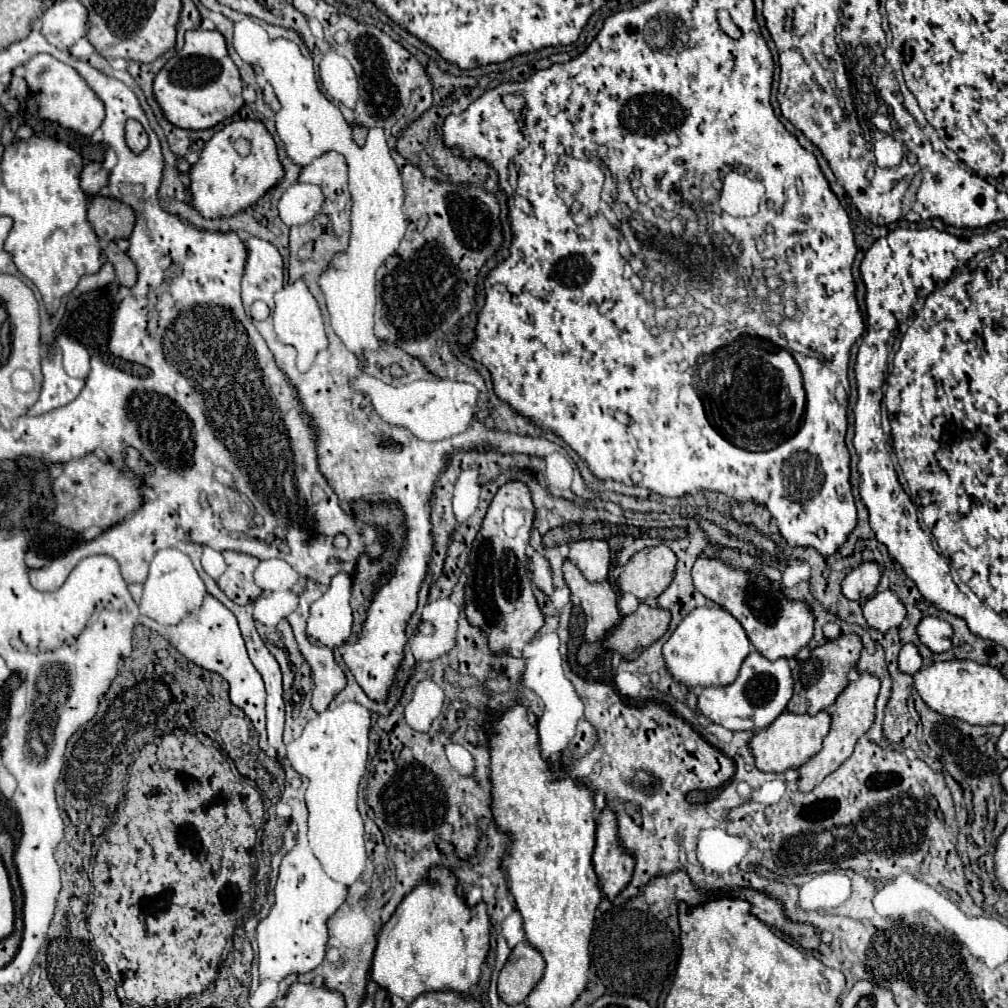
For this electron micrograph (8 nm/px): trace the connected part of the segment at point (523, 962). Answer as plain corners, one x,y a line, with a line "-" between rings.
528,942
518,944
498,976
498,996
506,1004
520,1004
542,978
544,960

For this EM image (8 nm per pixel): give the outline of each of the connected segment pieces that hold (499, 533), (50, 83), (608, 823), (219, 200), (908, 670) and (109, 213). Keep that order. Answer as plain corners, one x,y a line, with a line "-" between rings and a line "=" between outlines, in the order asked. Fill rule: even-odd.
508,482
508,484
506,484
506,486
502,486
502,488
500,488
500,490
498,490
498,492
496,492
496,496
494,496
494,500
492,500
492,504
490,504
490,508
488,508
488,512
486,512
486,518
484,518
484,522
482,522
482,528
480,528
480,530
478,530
478,534
476,534
476,538
474,538
474,542
472,542
472,552
470,552
470,568
472,568
472,574
470,574
470,576
468,576
468,584
466,584
466,586
464,586
464,612
466,612
466,620
468,620
468,622
470,622
470,624
472,624
472,626
476,626
476,628
480,628
480,630
482,630
482,632
486,632
486,636
488,636
488,648
490,648
490,652
492,652
492,654
494,654
494,656
514,656
514,658
520,658
520,656
522,656
522,650
524,650
524,646
526,646
526,644
528,644
528,642
530,642
530,640
532,640
532,638
534,638
534,634
536,634
536,632
538,632
538,630
540,630
540,628
542,628
542,624
544,624
544,616
542,616
542,612
540,612
540,608
538,608
538,604
536,604
536,598
534,598
534,592
532,592
532,584
530,584
530,572
528,572
528,562
526,562
526,560
528,560
528,558
526,558
526,546
528,546
528,538
530,538
530,528
532,528
532,520
534,520
534,504
532,504
532,500
530,500
530,492
528,492
528,488
526,488
526,486
524,486
524,484
522,484
522,482
-
506,510
514,510
514,514
516,514
516,520
514,520
514,522
508,522
508,518
506,518
506,514
508,514
508,512
506,512
=
38,54
24,66
24,80
30,88
30,94
38,102
38,116
42,120
58,122
62,128
68,128
82,136
90,136
102,124
104,104
100,98
96,98
96,94
92,94
90,86
72,66
62,64
50,54
=
606,806
596,828
596,848
592,854
592,866
596,870
600,890
608,900
630,882
634,872
634,858
620,846
616,814
=
236,120
216,132
202,148
198,162
192,164
188,172
188,190
192,194
190,206
204,218
228,218
256,204
278,180
282,180
282,176
284,168
278,160
274,138
264,124
258,120
-
238,138
250,142
250,154
244,158
234,150
=
904,644
900,654
898,654
898,668
904,672
904,674
916,674
922,666
922,658
918,654
918,648
914,644
=
96,196
88,206
88,222
100,240
114,242
130,236
134,228
134,212
122,202
112,204
110,198

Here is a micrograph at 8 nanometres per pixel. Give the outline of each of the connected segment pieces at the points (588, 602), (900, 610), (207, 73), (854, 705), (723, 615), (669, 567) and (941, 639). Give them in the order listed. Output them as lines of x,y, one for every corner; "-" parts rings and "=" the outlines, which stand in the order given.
566,560
564,568
564,582
574,596
580,598
580,606
586,614
586,642
602,640
612,626
620,622
620,612
616,604
616,592
612,590
610,582
588,582
580,570
=
886,590
866,602
864,618
870,628
878,632
888,632
902,624
902,620
906,618
906,608
892,590
=
188,30
184,48
174,54
156,74
152,90
164,118
178,128
206,130
230,118
244,106
242,80
236,64
228,56
226,40
218,30
=
862,674
854,684
848,684
842,690
842,694
836,698
832,714
830,714
832,724
830,724
828,736
824,738
824,748
800,768
800,778
798,778
798,790
800,792
810,792
818,782
822,782
830,772
834,772
844,760
850,758
858,738
874,722
874,702
876,702
878,690
880,690
880,682
872,674
=
696,608
692,610
672,632
668,642
662,646
662,656
668,668
668,674
678,684
686,688
704,688
704,686
728,686
736,680
740,664
750,654
750,640
724,608
=
660,544
636,552
624,564
616,582
622,592
630,592
640,602
644,602
646,598
658,598
668,588
674,578
674,568
674,552
668,546
=
924,616
916,626
916,632
920,642
936,654
946,652
952,646
952,626
940,618

